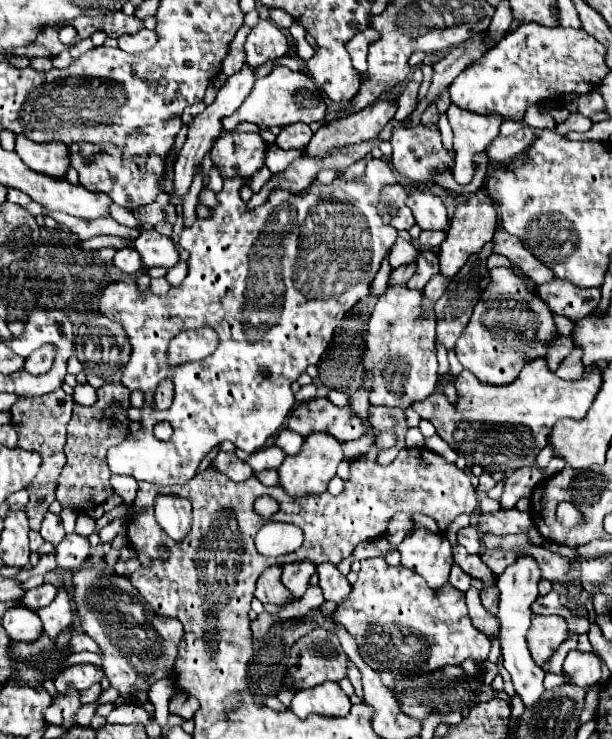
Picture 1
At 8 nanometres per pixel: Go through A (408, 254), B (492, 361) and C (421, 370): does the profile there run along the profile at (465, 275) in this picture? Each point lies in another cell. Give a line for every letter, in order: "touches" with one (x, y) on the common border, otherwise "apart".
A: apart
B: touches (468, 320)
C: touches (435, 324)

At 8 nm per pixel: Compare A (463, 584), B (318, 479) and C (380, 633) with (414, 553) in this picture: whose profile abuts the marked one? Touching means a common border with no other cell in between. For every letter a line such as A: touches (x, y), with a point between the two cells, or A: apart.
A: touches (449, 572)
B: apart
C: touches (423, 578)

